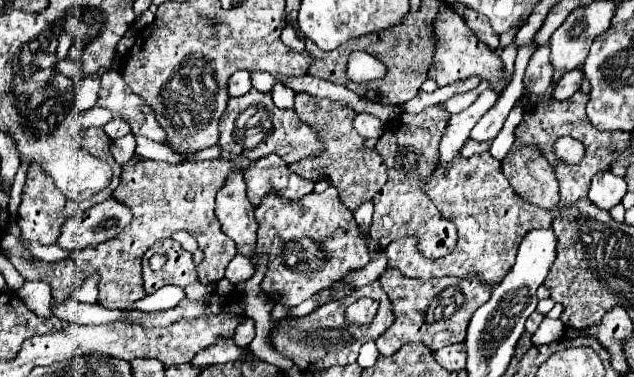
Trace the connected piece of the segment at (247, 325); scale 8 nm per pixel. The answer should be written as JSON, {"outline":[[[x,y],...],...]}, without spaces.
{"outline":[[[243,318],[243,322],[235,330],[235,342],[239,346],[249,346],[253,338],[255,338],[255,324],[251,318]]]}

